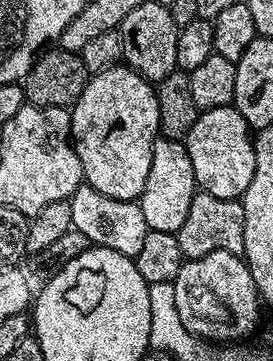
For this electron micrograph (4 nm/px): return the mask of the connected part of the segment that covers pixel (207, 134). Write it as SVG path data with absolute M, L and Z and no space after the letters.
M235 105L203 110L197 116L194 127L190 127L186 144L197 186L203 192L218 195L218 199L240 201L254 176L256 143L253 130L248 128L246 119L242 119Z

